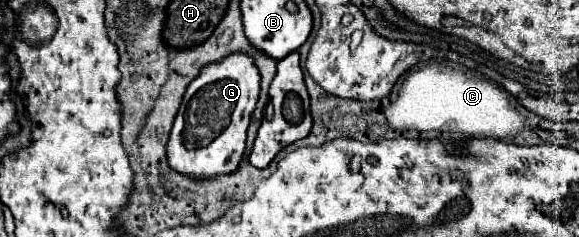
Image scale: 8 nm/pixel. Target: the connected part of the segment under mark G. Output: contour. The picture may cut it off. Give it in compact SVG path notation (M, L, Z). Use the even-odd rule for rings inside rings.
M232 52L230 56L218 60L218 64L208 64L202 68L202 72L188 84L176 114L166 146L168 164L176 172L196 178L234 172L244 154L246 128L256 108L258 94L260 72L254 58L246 56L244 52Z

